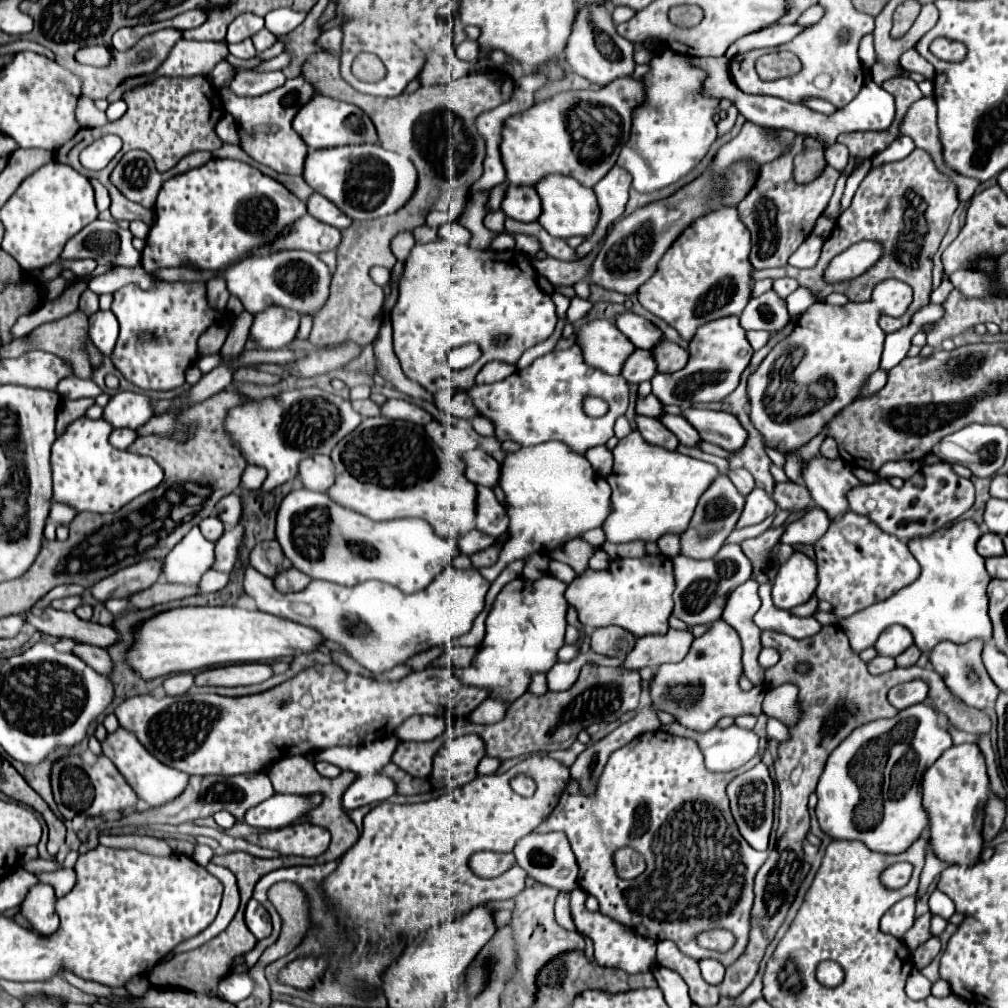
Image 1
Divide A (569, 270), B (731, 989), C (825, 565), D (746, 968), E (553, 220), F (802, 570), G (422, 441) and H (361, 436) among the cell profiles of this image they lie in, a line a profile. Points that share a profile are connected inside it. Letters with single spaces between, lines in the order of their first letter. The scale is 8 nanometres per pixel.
A
B D
C
E
F
G H

